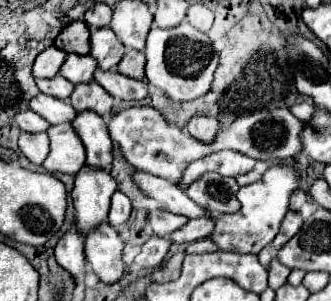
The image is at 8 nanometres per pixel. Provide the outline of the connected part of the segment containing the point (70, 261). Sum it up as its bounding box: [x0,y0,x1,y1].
[55,228,85,284]

